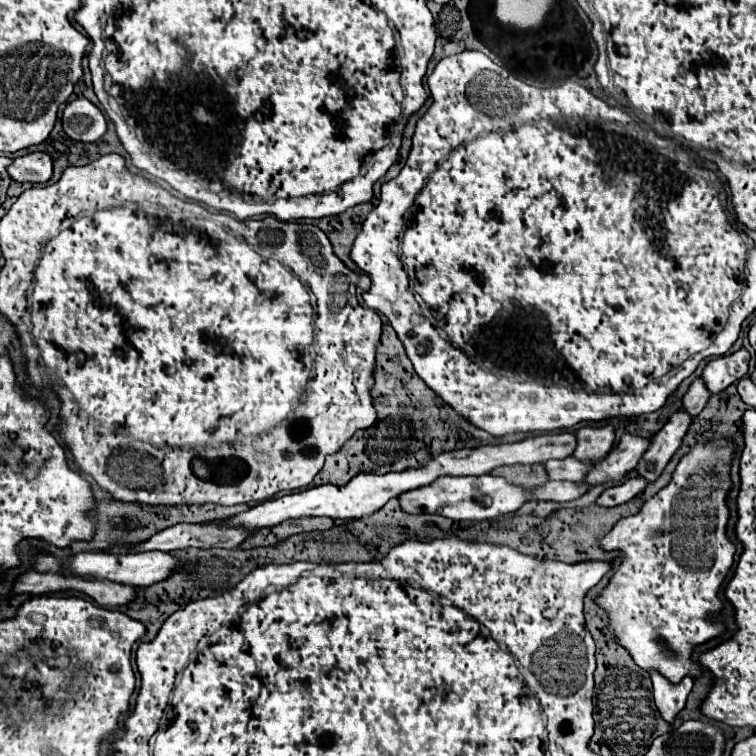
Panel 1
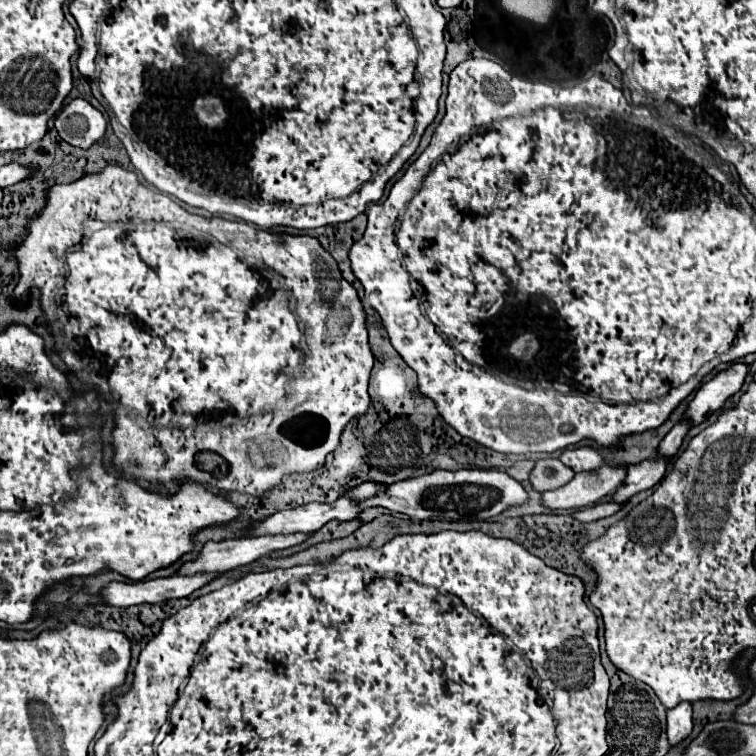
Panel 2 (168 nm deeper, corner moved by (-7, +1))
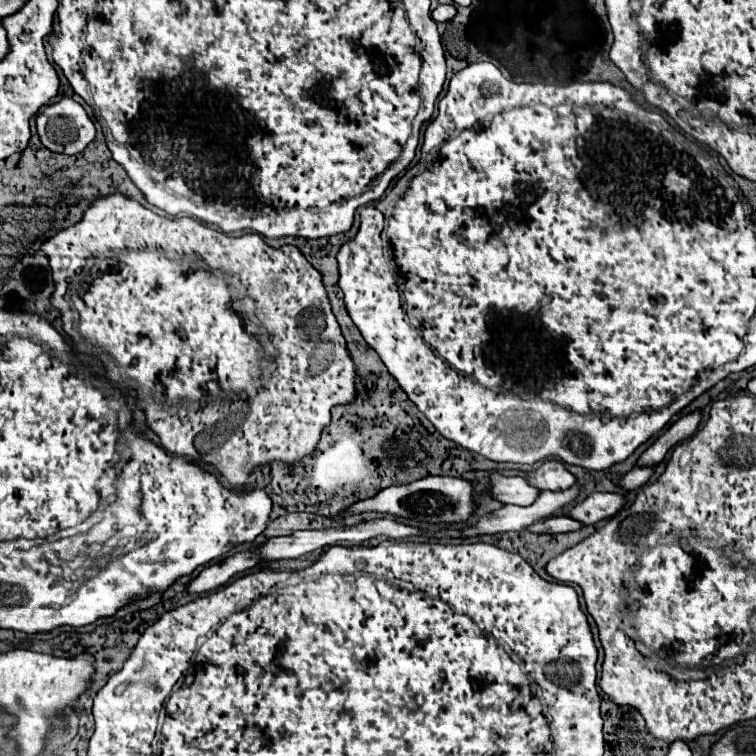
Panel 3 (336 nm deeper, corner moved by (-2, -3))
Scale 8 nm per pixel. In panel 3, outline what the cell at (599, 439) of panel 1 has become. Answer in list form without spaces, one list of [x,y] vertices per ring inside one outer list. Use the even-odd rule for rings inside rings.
[[[557,459],[545,461],[537,471],[531,471],[527,477],[541,491],[545,491],[545,489],[553,489],[553,491],[555,489],[567,489],[577,481],[575,475],[567,469],[567,465],[563,461],[557,461]]]

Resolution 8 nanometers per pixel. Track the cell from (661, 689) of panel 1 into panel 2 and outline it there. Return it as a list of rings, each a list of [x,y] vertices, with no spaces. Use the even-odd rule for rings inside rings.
[[[680,703],[668,711],[668,741],[672,747],[682,743],[692,733],[692,705]]]

